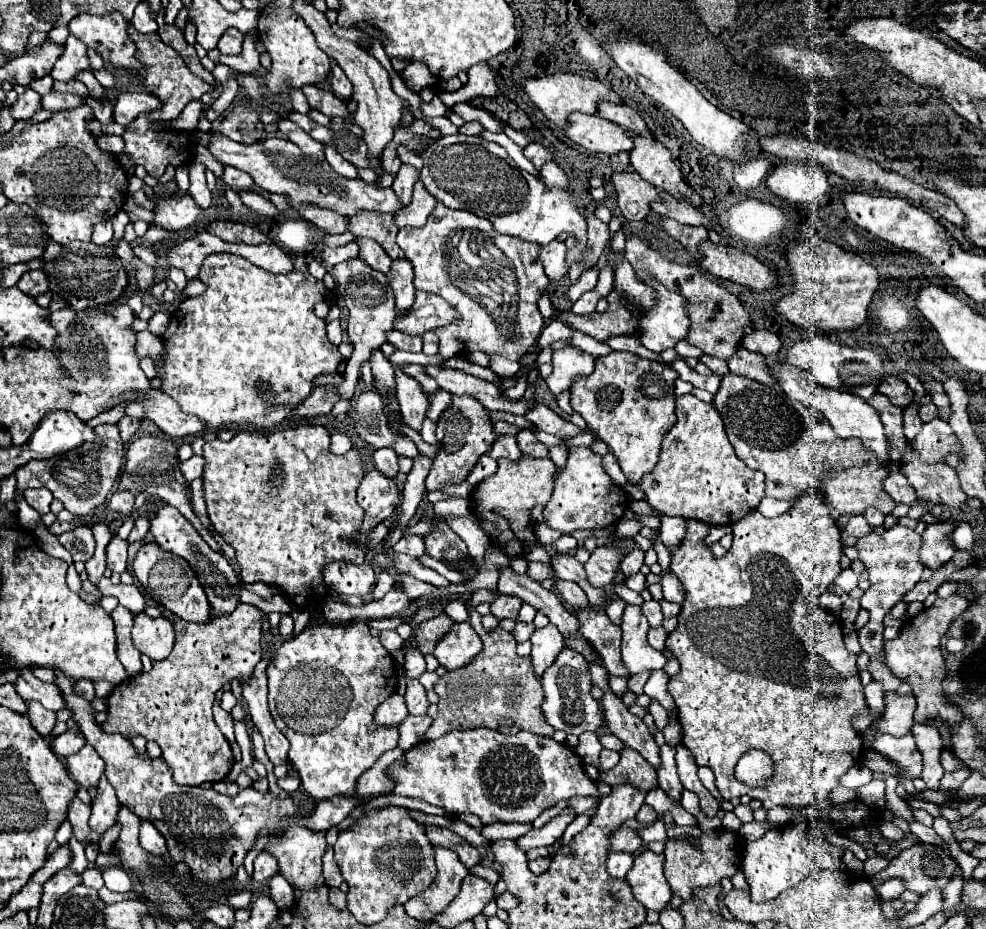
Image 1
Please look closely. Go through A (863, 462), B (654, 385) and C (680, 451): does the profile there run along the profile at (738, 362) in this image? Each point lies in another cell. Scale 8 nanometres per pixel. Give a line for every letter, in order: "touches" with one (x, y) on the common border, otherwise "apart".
A: touches (752, 379)
B: apart
C: apart

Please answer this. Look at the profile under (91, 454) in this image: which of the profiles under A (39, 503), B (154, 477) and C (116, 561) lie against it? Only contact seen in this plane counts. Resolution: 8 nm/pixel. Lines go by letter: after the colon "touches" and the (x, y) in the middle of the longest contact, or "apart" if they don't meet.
A: touches (41, 487)
B: touches (122, 467)
C: apart

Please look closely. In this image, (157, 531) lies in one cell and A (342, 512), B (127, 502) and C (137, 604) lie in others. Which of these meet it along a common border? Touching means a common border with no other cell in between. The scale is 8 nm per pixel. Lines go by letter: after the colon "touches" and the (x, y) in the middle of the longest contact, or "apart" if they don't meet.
A: touches (239, 575)
B: apart
C: apart

